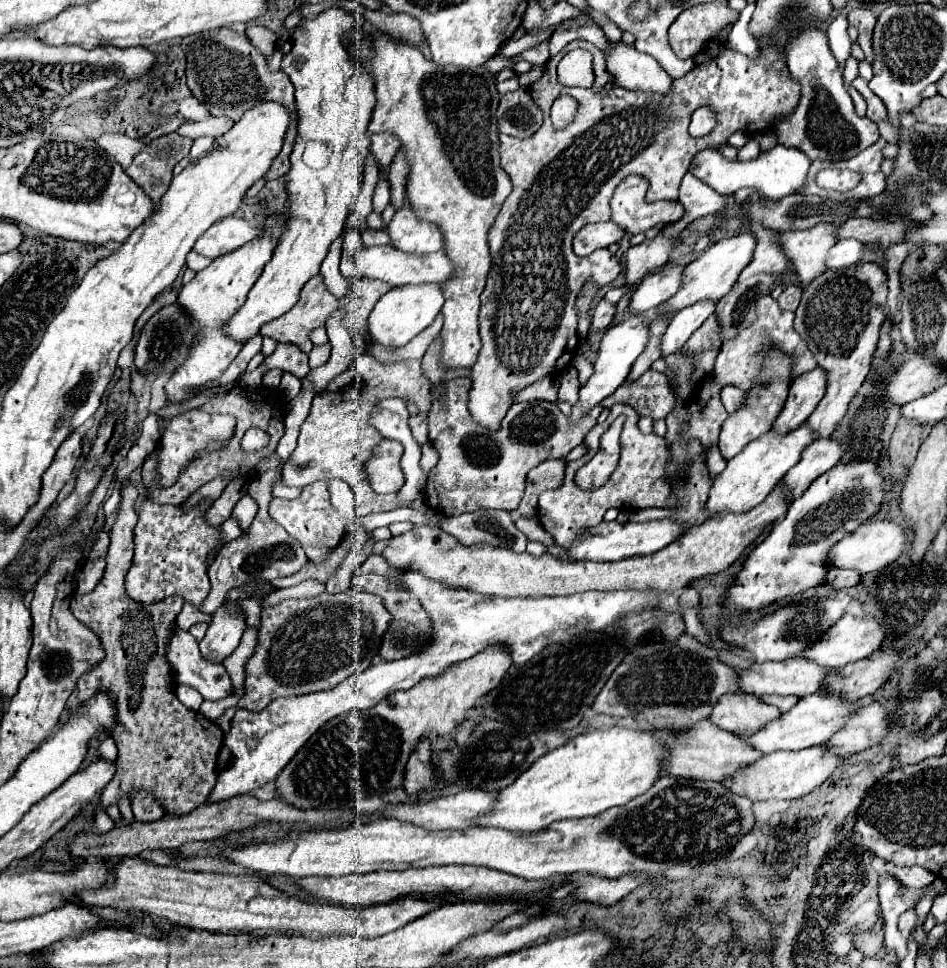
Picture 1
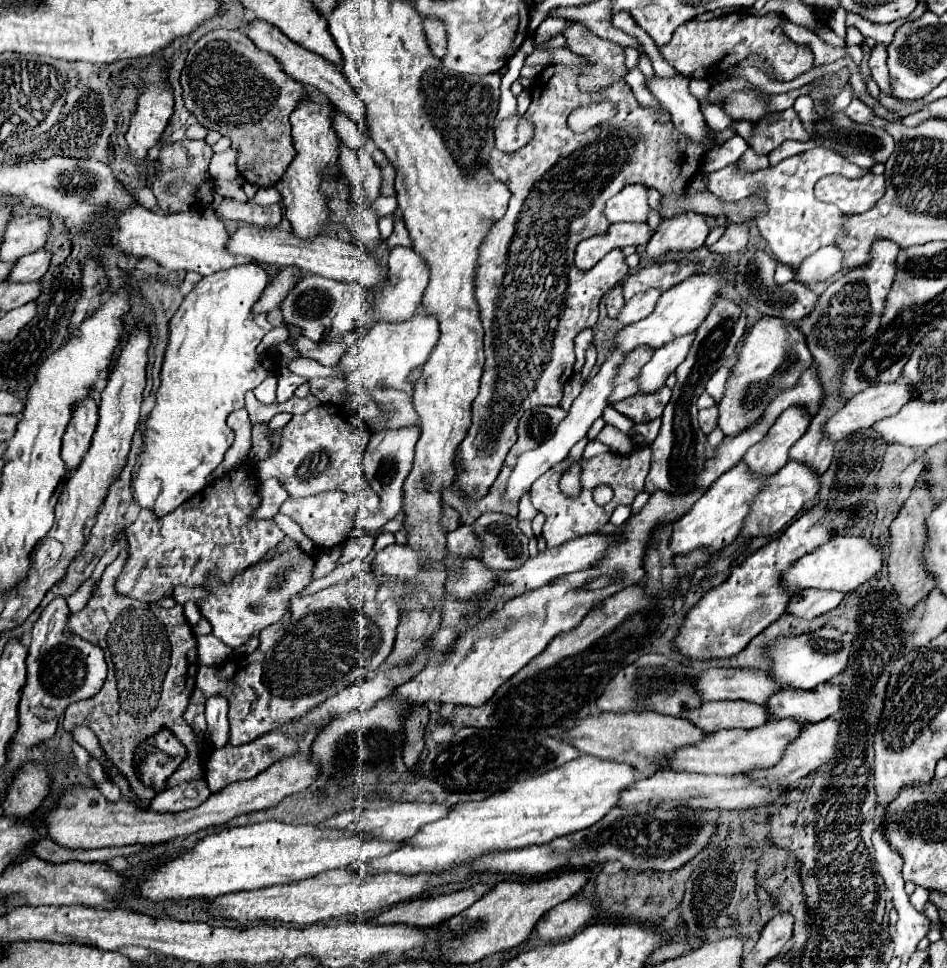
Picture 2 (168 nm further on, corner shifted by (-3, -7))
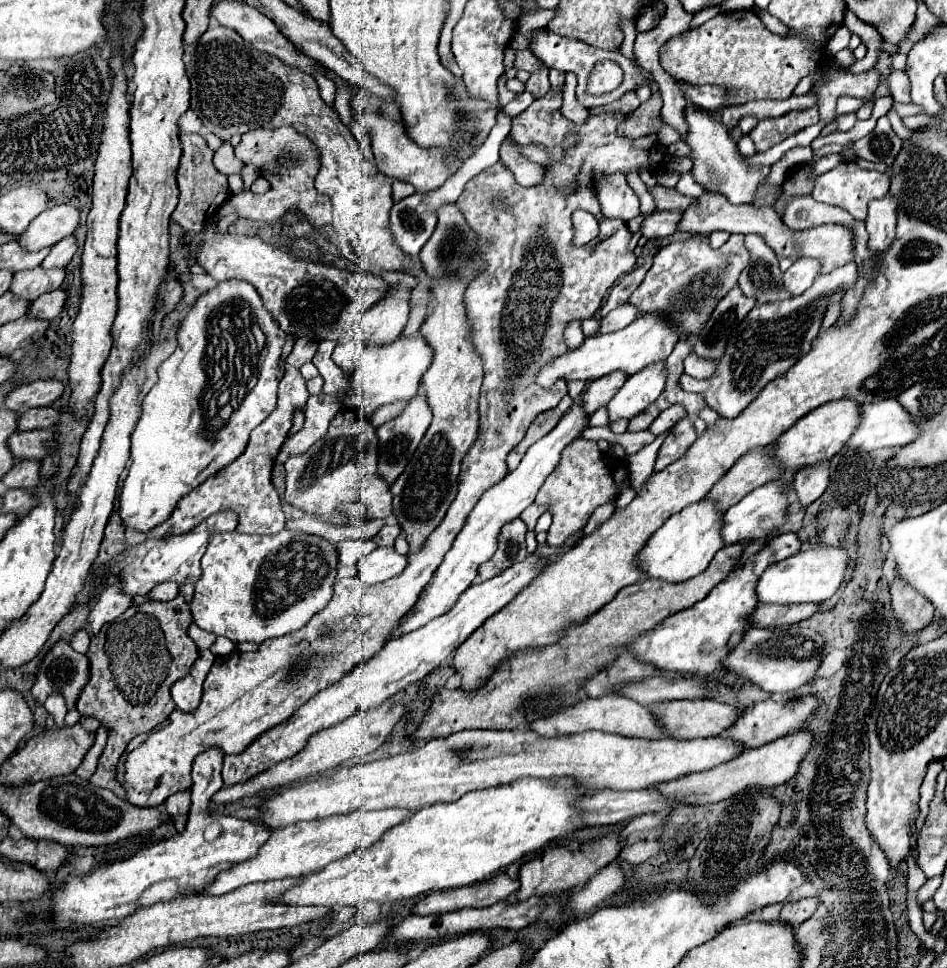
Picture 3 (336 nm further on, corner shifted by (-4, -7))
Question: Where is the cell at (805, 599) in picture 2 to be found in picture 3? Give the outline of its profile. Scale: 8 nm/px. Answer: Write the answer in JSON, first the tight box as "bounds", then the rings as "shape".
{"bounds":[751,603,821,627],"shape":[[[759,603],[751,621],[755,627],[779,627],[793,625],[813,617],[821,609],[821,603],[793,603],[793,605],[763,605]]]}

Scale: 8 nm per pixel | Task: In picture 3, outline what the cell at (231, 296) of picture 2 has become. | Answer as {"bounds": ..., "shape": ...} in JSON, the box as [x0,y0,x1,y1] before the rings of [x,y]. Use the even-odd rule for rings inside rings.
{"bounds":[119,279,295,533],"shape":[[[227,279],[223,283],[217,283],[213,289],[209,289],[207,293],[203,293],[195,305],[191,307],[191,311],[185,315],[185,319],[181,321],[179,325],[179,331],[177,331],[177,347],[175,351],[161,363],[157,375],[157,383],[151,387],[151,391],[145,395],[143,403],[141,403],[141,417],[135,425],[135,431],[131,435],[131,463],[129,463],[129,471],[127,471],[127,477],[123,481],[123,491],[121,491],[121,509],[119,509],[119,515],[125,523],[125,527],[133,527],[141,533],[147,533],[149,529],[157,527],[159,523],[167,521],[175,509],[175,505],[179,503],[179,499],[183,499],[187,493],[191,493],[195,487],[199,487],[205,479],[209,479],[211,475],[215,475],[217,471],[221,471],[223,467],[227,467],[229,463],[233,463],[241,453],[243,449],[247,447],[247,441],[249,441],[249,433],[263,421],[267,419],[267,415],[275,409],[275,401],[277,401],[277,383],[283,379],[283,365],[285,365],[285,359],[287,355],[291,353],[291,347],[295,343],[295,337],[285,333],[279,325],[275,325],[273,321],[273,315],[263,307],[263,301],[259,297],[259,293],[255,291],[255,287],[251,287],[247,281],[239,281],[239,279]],[[259,331],[263,333],[263,341],[257,341],[255,335],[261,335]]]}

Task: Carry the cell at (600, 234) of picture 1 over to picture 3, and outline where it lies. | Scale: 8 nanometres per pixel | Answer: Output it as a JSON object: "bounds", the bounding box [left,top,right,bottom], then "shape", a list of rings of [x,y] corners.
{"bounds":[641,211,679,239],"shape":[[[655,211],[641,223],[641,235],[647,239],[663,239],[675,231],[679,219],[679,211]]]}

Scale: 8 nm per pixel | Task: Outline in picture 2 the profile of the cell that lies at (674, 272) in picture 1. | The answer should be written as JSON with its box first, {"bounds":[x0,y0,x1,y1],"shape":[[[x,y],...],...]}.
{"bounds":[616,291,662,325],"shape":[[[646,291],[646,293],[634,295],[630,301],[626,301],[622,311],[616,315],[616,321],[620,321],[622,325],[630,325],[644,319],[646,315],[650,315],[660,295],[662,295],[660,291]]]}

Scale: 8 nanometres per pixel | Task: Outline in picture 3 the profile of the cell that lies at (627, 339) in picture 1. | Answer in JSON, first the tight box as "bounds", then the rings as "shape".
{"bounds":[393,403,589,637],"shape":[[[573,403],[573,407],[563,415],[563,419],[557,423],[557,427],[551,433],[547,433],[543,439],[539,439],[523,455],[519,467],[515,471],[511,471],[505,479],[501,479],[497,485],[493,485],[479,499],[475,509],[469,513],[461,533],[457,535],[453,547],[447,551],[443,563],[437,567],[431,583],[427,585],[427,591],[423,591],[421,599],[417,601],[419,605],[415,607],[413,613],[407,613],[401,619],[399,627],[393,631],[393,637],[399,637],[399,635],[405,635],[409,631],[415,631],[415,629],[423,627],[427,621],[431,621],[437,615],[443,615],[443,611],[447,611],[451,605],[455,605],[459,595],[473,583],[479,565],[489,561],[493,557],[493,553],[497,551],[497,535],[499,535],[501,527],[505,523],[509,523],[511,519],[519,517],[521,511],[527,509],[535,501],[535,495],[537,495],[539,487],[543,485],[547,475],[557,467],[563,449],[581,435],[581,431],[587,425],[587,419],[589,419],[589,415],[585,413],[585,407],[581,403]]]}

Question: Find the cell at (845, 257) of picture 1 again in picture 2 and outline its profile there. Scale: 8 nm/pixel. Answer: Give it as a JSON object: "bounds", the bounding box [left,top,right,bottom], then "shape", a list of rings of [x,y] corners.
{"bounds":[796,245,842,285],"shape":[[[834,245],[822,247],[818,253],[810,255],[806,263],[800,263],[796,269],[796,279],[804,285],[826,281],[842,269],[842,251]]]}

